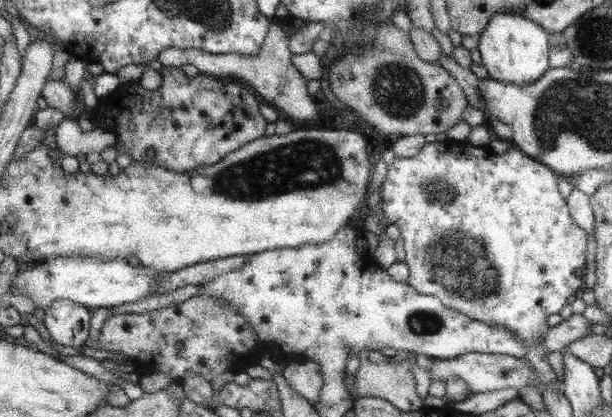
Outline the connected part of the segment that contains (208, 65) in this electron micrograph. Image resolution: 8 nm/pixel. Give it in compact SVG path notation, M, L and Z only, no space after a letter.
M274 25L265 36L259 52L254 56L242 56L236 53L212 55L198 49L169 48L162 51L157 56L157 60L162 66L180 68L182 64L192 64L198 72L205 75L240 78L248 86L255 88L264 104L284 112L288 118L303 124L316 119L318 110L314 96L306 92L306 78L301 76L290 63L290 53L289 36L284 33L282 26Z

